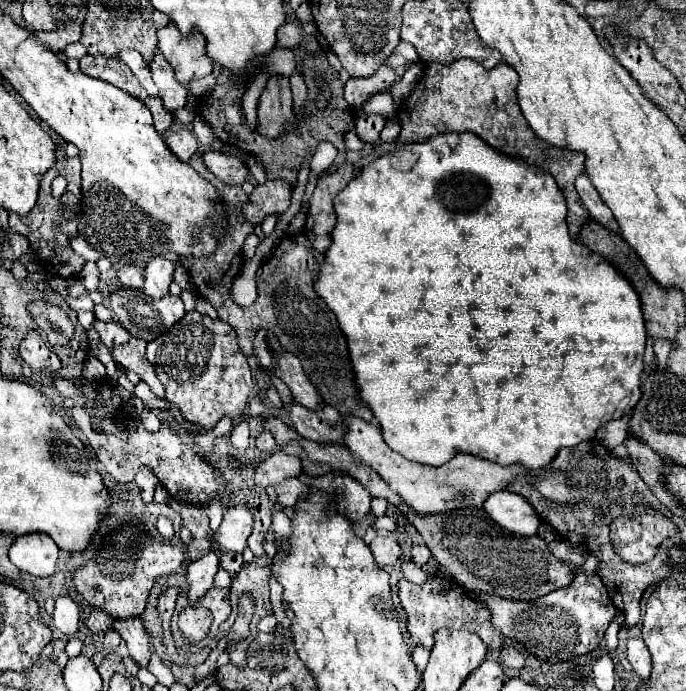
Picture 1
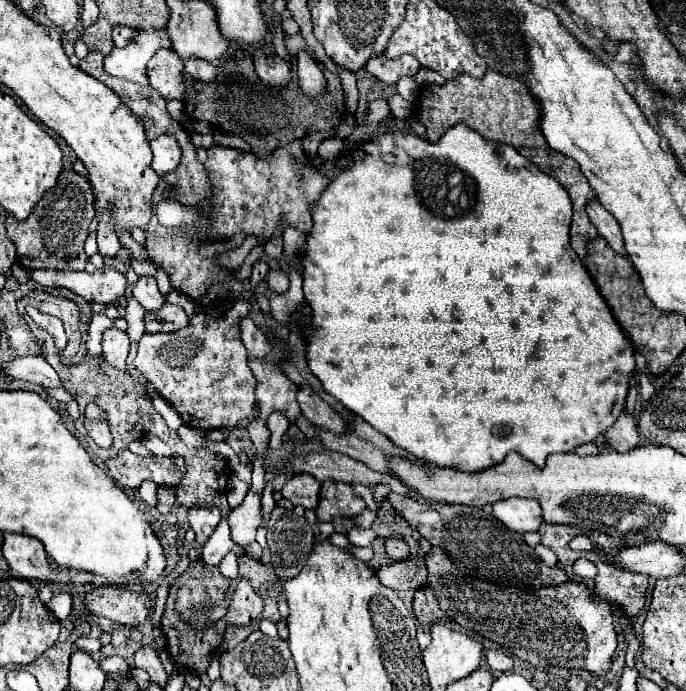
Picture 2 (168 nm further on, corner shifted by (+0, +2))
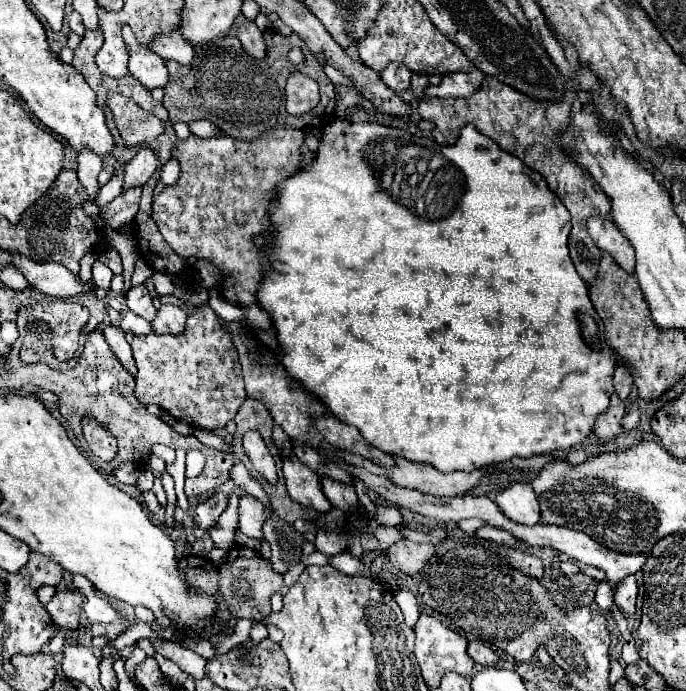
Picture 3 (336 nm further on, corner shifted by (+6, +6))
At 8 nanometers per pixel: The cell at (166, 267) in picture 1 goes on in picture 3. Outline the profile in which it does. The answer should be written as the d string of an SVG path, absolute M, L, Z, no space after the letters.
M138 284L138 286L134 286L134 288L128 292L128 296L126 296L126 306L128 306L132 312L136 312L136 314L140 314L142 318L146 318L148 322L152 322L154 316L156 316L156 308L154 308L154 304L152 304L152 296L150 296L150 292L148 292L148 288L146 288L144 284Z

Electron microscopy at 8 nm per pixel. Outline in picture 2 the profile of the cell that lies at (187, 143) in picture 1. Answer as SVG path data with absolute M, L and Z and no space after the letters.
M162 134L154 140L150 140L150 148L152 148L152 170L158 176L166 176L170 172L174 172L174 168L178 166L180 160L180 148L174 136L170 134Z

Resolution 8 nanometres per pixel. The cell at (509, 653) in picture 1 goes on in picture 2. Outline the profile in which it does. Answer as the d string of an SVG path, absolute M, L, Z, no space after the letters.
M486 650L486 664L494 672L508 672L508 670L512 670L512 658L506 656L504 652L498 652L498 650Z

